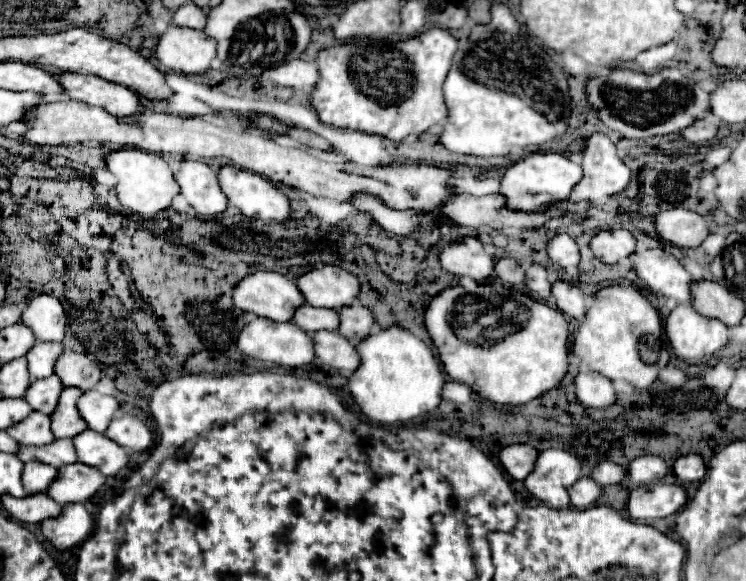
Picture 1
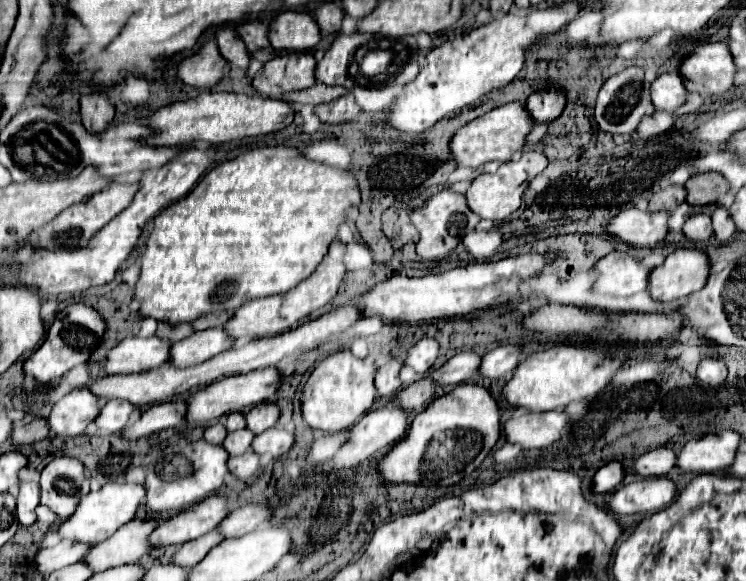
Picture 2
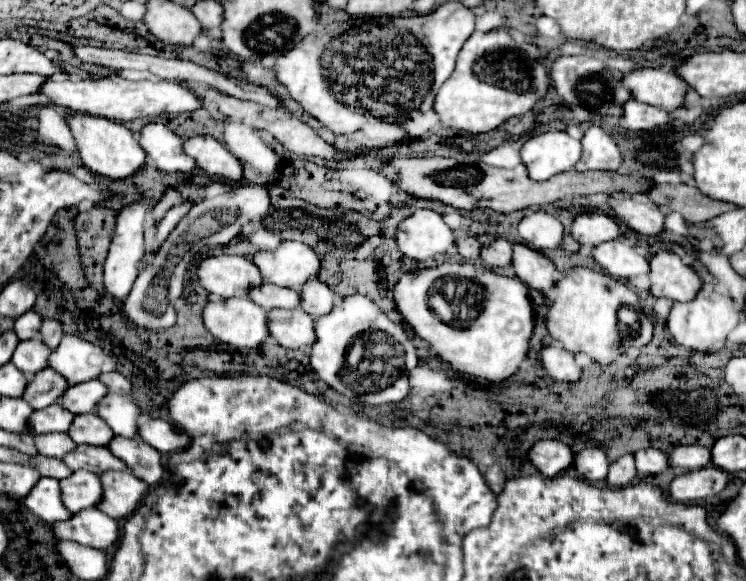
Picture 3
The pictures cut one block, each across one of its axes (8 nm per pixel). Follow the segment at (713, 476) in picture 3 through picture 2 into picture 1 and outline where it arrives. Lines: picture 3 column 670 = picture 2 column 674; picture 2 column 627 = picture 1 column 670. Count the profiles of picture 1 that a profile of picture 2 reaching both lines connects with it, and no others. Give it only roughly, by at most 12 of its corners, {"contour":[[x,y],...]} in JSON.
{"contour":[[650,484],[630,492],[632,520],[678,512],[686,492],[674,484]]}

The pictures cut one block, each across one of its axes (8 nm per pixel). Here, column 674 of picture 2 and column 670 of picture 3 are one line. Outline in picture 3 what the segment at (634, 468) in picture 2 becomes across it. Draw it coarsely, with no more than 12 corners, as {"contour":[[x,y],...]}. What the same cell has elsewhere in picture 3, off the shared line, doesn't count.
{"contour":[[678,446],[670,466],[698,470],[712,464],[706,446]]}

